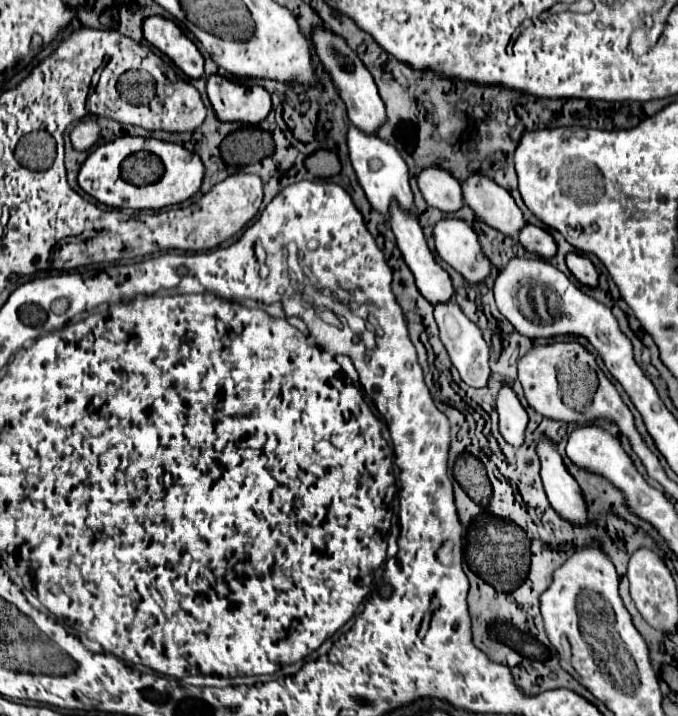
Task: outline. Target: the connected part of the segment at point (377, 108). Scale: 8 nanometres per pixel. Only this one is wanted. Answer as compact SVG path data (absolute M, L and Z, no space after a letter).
M315 28L313 42L315 42L315 50L317 50L319 60L323 62L323 66L331 74L333 84L337 86L339 96L343 98L343 102L347 106L351 124L357 126L359 130L363 130L365 134L377 134L377 130L387 122L387 114L385 114L383 100L377 94L377 86L371 78L369 70L363 66L359 56L345 44L345 40L341 36L333 34L329 28Z

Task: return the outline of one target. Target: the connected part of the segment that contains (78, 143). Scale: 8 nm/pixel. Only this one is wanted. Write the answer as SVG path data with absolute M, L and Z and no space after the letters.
M93 118L77 122L71 132L71 142L73 148L77 150L89 150L97 142L97 138L99 138L99 124Z

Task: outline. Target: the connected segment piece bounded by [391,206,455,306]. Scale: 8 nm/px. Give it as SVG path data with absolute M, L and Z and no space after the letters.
M393 206L393 210L391 210L391 230L393 230L395 238L397 238L397 246L399 246L401 254L403 254L403 258L405 258L407 266L411 268L411 272L413 272L413 276L415 276L415 282L417 282L419 292L421 292L433 306L435 306L435 304L447 304L447 302L453 298L453 294L455 294L455 290L453 290L453 286L451 286L451 278L449 278L449 274L435 262L435 256L433 256L433 252L431 252L429 246L427 246L427 240L425 240L425 236L423 236L423 230L421 230L421 226L419 226L419 222L417 222L417 216L415 216L415 214L405 214L403 210L397 210L397 206Z

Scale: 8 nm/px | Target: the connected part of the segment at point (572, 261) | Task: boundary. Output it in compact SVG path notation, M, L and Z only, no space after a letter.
M569 254L567 256L567 268L571 270L571 274L583 284L583 286L589 286L589 288L597 288L597 270L595 266L591 264L589 258L581 256L581 254Z

